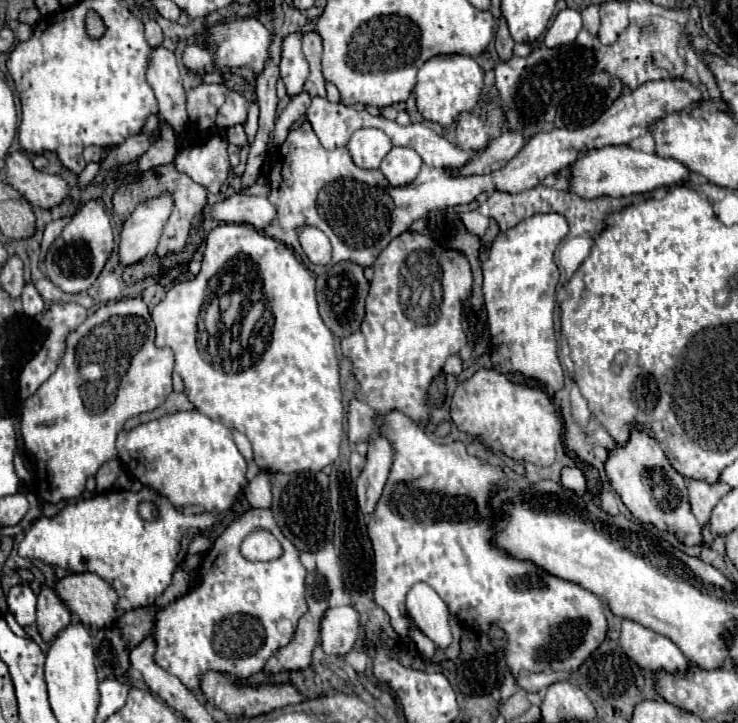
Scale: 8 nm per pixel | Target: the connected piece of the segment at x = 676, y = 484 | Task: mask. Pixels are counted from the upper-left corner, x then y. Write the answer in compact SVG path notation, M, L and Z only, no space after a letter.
M632 428L628 442L624 446L616 444L610 450L606 460L606 474L612 488L620 494L626 508L638 520L650 522L658 530L678 536L678 540L682 540L684 544L702 544L702 526L690 512L684 476L676 472L676 468L670 464L666 452L660 448L654 436Z

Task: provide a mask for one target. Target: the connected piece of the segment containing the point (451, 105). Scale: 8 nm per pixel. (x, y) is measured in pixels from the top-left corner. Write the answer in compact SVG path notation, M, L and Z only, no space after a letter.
M440 54L424 62L418 70L416 84L416 106L426 120L432 120L440 126L448 126L456 120L460 112L470 112L480 100L484 86L484 72L472 56L464 54Z

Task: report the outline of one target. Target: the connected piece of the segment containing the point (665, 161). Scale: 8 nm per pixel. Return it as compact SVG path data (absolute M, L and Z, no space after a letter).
M626 144L604 146L582 150L576 162L570 166L570 192L580 198L600 198L600 196L632 196L650 192L660 186L672 186L688 180L688 168L672 158L660 158L656 154L646 154L634 150Z

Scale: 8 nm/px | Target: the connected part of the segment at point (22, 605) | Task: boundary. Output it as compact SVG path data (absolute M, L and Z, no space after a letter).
M18 584L8 592L8 610L22 628L36 622L36 594L30 590L30 586Z

